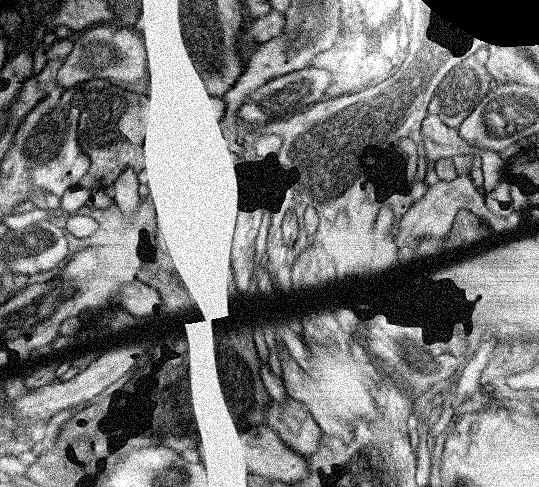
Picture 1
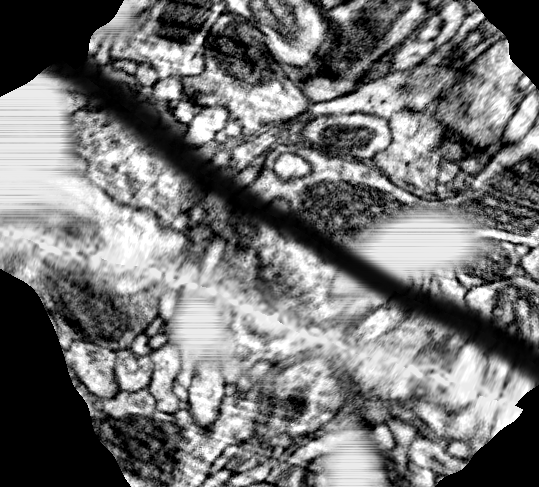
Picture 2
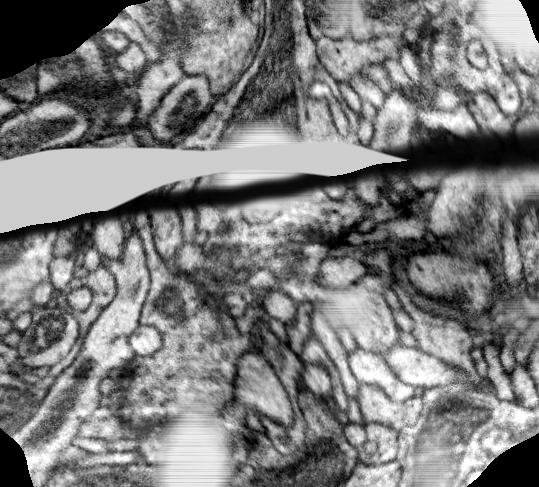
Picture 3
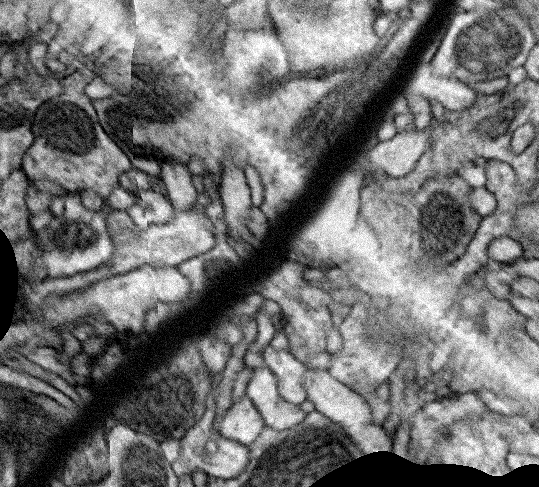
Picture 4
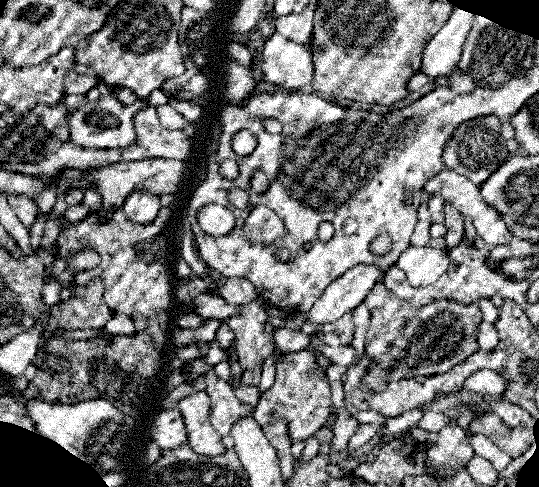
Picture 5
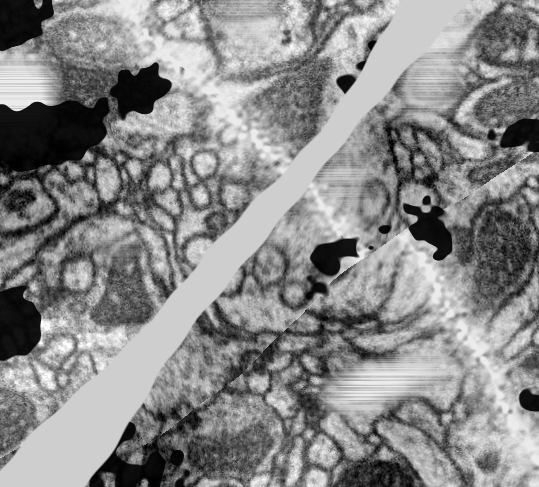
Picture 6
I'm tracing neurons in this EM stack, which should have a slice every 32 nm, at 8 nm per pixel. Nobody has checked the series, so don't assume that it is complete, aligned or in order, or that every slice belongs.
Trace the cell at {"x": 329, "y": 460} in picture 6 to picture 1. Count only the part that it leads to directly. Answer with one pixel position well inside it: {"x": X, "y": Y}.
{"x": 298, "y": 428}

